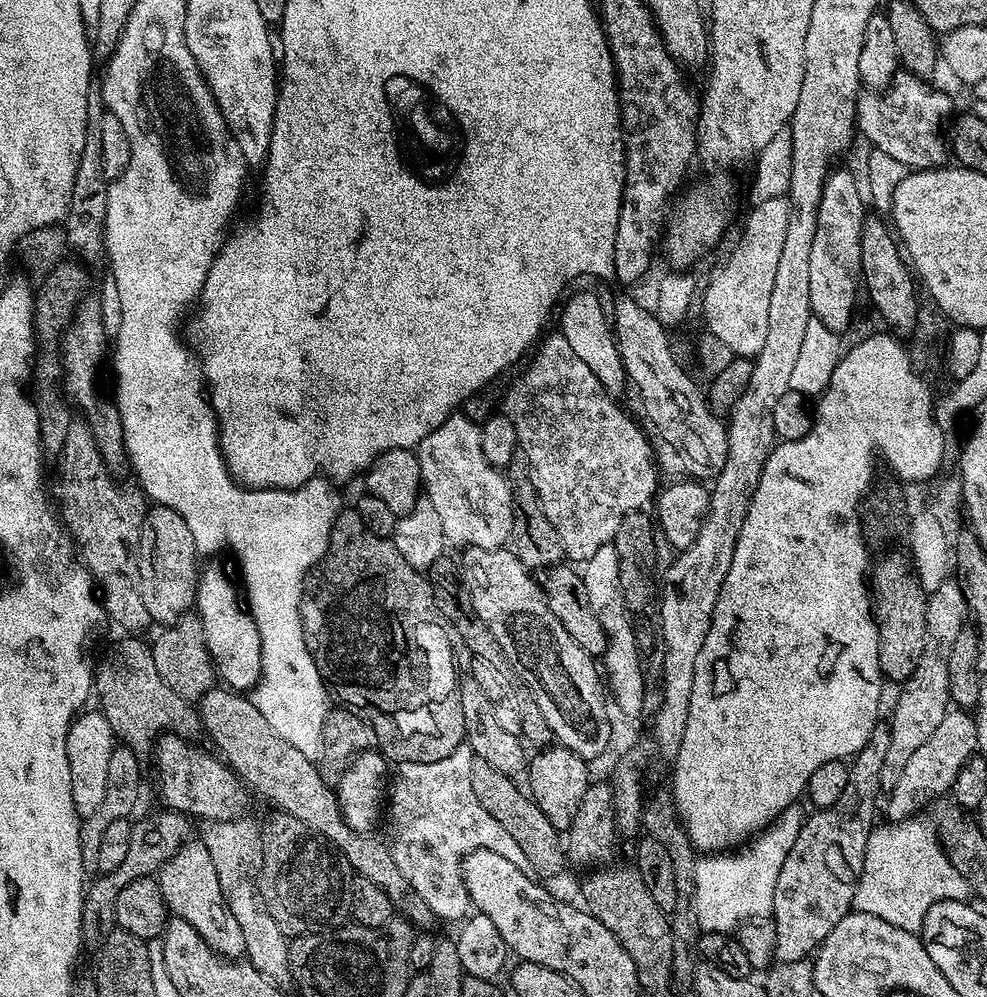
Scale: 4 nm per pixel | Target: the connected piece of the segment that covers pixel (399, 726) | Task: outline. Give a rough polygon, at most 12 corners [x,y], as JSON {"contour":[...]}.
{"contour":[[341,510],[306,646],[384,759],[465,743],[432,582]]}

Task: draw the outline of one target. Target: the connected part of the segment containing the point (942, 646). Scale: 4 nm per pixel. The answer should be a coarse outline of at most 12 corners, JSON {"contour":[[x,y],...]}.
{"contour":[[949,578],[928,598],[926,650],[892,708],[881,789],[950,711],[950,650],[969,615]]}

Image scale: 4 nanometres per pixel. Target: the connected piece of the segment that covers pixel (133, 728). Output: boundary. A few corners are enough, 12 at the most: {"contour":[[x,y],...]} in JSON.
{"contour":[[140,638],[94,668],[113,737],[138,754],[195,737],[197,709],[170,690]]}

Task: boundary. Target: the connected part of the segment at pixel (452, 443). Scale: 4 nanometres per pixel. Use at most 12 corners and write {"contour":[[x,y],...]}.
{"contour":[[454,414],[418,445],[445,541],[503,548],[514,489]]}

